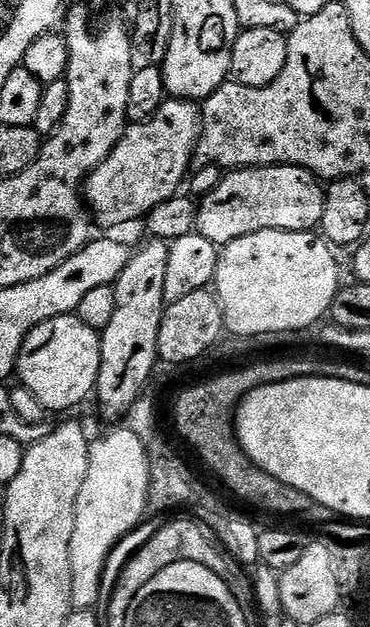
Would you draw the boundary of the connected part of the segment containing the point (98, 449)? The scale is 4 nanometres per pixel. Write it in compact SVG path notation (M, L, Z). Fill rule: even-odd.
M129 429L113 430L106 438L101 438L89 447L89 467L87 480L83 480L83 488L79 492L79 500L75 508L75 532L71 536L71 596L73 604L79 610L93 610L101 598L101 577L105 574L105 565L109 562L109 553L117 546L117 541L128 530L133 530L147 514L146 503L142 500L149 496L149 460L143 440L135 436Z

